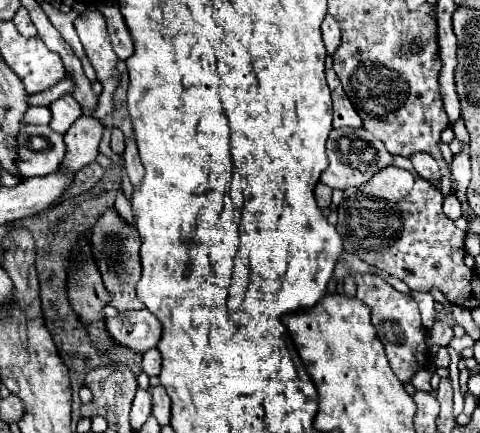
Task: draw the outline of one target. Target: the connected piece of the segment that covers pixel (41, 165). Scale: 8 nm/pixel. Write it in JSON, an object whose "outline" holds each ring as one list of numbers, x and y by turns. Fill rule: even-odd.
{"outline":[[26,125,16,139,20,145,16,171,22,179,54,173,64,159,62,135,52,133,46,125]]}

